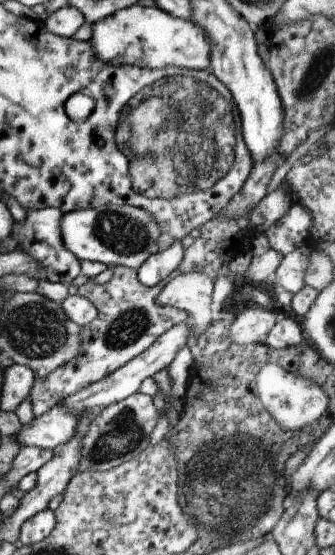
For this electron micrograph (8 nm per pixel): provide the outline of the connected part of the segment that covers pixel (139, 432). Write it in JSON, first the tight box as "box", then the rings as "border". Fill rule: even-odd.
{"box":[78,391,158,471],"border":[[[139,391],[101,410],[101,413],[92,420],[90,430],[86,432],[86,436],[80,442],[78,471],[112,470],[132,460],[140,452],[144,452],[150,446],[152,431],[156,426],[158,416],[152,397]]]}

